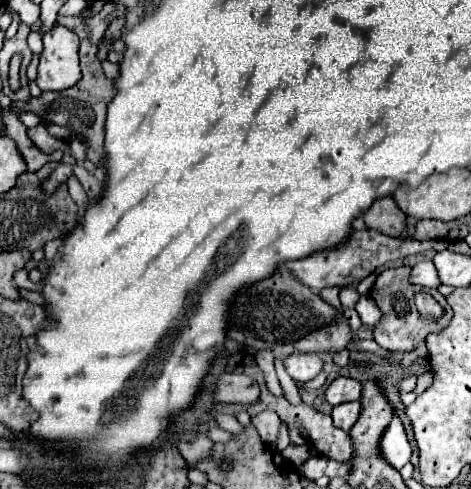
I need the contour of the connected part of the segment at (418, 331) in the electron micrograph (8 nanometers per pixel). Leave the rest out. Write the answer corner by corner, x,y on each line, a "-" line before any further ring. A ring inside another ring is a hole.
398,266
398,268
386,268
386,270
382,270
382,272
376,276
376,282
374,282
372,292
370,292
372,300
378,304
378,308
380,308
380,312
382,312
380,322
374,326
374,340
376,340
378,346
382,346
384,350
400,350
400,352
414,350
416,344
422,342
428,332
436,332
436,330
444,328
453,316
452,309
446,302
445,296
438,294
436,290
424,290
424,288
412,286
412,284
408,282
408,270
410,270
410,266
-
416,292
430,292
430,294
434,294
434,298
437,301
445,301
443,302
445,314
438,322
422,320
422,318
420,318
420,312
418,312
418,308
416,308
416,304
414,304
414,294
416,294

